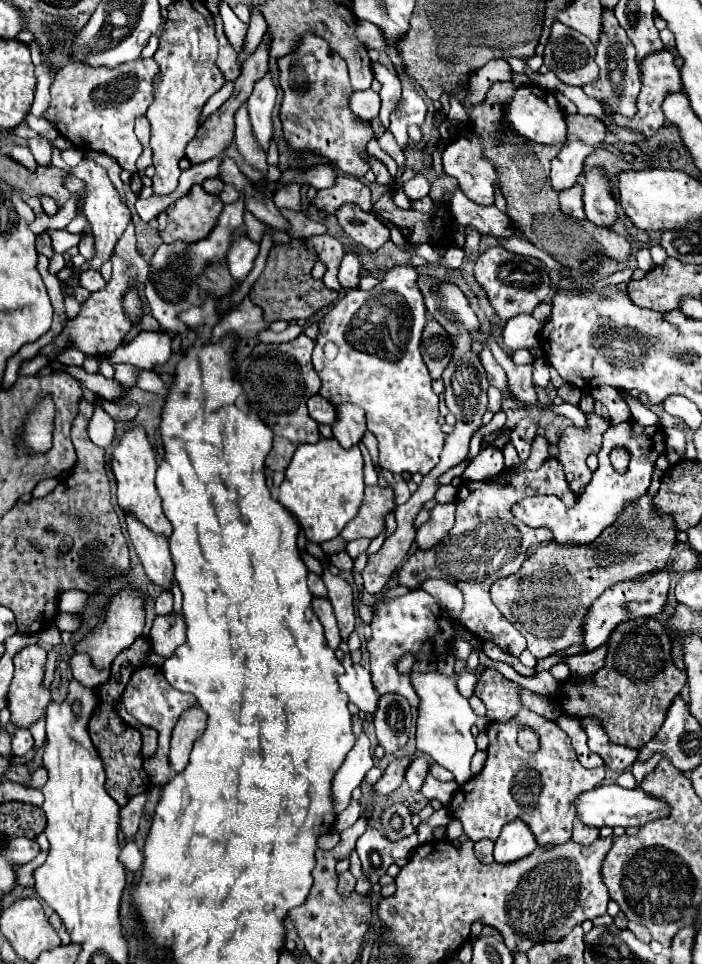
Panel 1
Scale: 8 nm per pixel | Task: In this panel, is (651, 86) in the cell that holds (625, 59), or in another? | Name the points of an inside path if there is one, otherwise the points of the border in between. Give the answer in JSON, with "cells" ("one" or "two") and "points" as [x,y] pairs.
{"cells":"two","points":[[601,101],[606,101],[622,116],[633,118],[637,112],[636,102],[641,92],[639,63]]}

